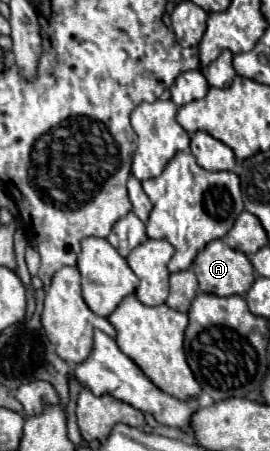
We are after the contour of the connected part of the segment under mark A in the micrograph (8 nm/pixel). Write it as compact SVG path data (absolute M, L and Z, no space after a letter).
M212 240L192 264L200 282L200 292L216 296L244 296L254 282L254 266L240 250L232 250L222 240Z

